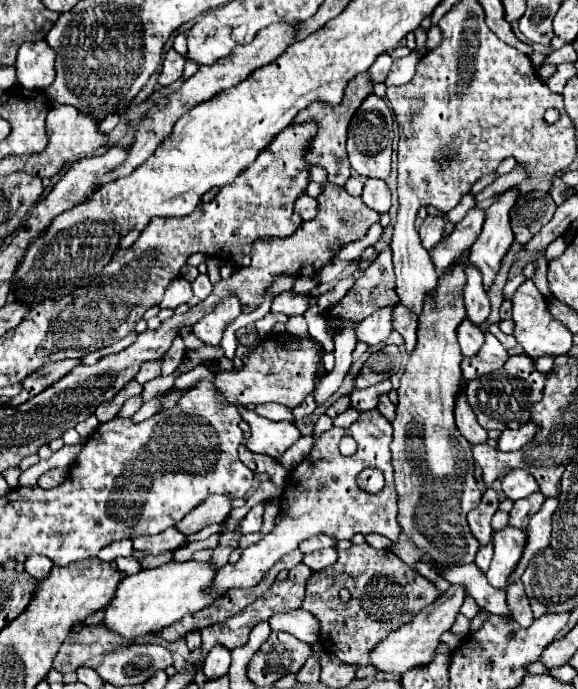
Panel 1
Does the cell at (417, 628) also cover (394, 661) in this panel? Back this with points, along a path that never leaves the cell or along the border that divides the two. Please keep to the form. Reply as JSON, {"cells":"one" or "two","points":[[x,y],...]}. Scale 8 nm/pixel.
{"cells":"one","points":[[415,646]]}

